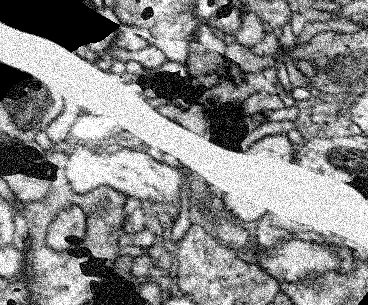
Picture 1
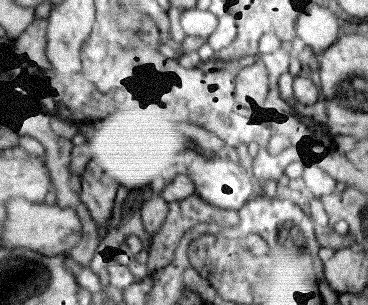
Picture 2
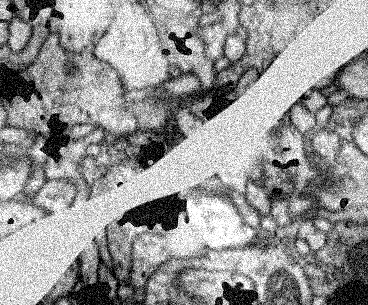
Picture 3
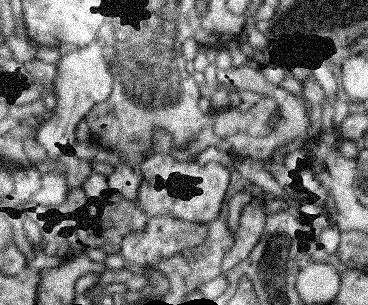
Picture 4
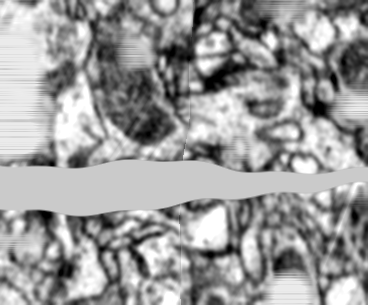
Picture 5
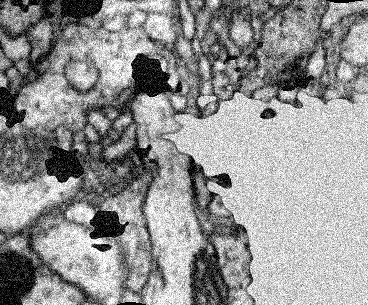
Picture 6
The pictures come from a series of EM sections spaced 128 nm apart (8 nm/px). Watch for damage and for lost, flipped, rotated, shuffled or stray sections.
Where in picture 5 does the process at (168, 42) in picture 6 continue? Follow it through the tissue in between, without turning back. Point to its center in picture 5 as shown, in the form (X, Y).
(218, 43)

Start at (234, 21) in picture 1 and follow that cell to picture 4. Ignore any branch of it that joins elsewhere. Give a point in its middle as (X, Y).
(353, 128)

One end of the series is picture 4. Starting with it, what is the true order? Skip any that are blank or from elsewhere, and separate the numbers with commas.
4, 5, 2, 3, 1, 6

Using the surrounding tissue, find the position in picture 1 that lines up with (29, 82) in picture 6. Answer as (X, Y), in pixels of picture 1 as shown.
(35, 278)

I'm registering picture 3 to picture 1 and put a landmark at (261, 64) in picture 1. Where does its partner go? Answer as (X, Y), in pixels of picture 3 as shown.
(311, 192)

